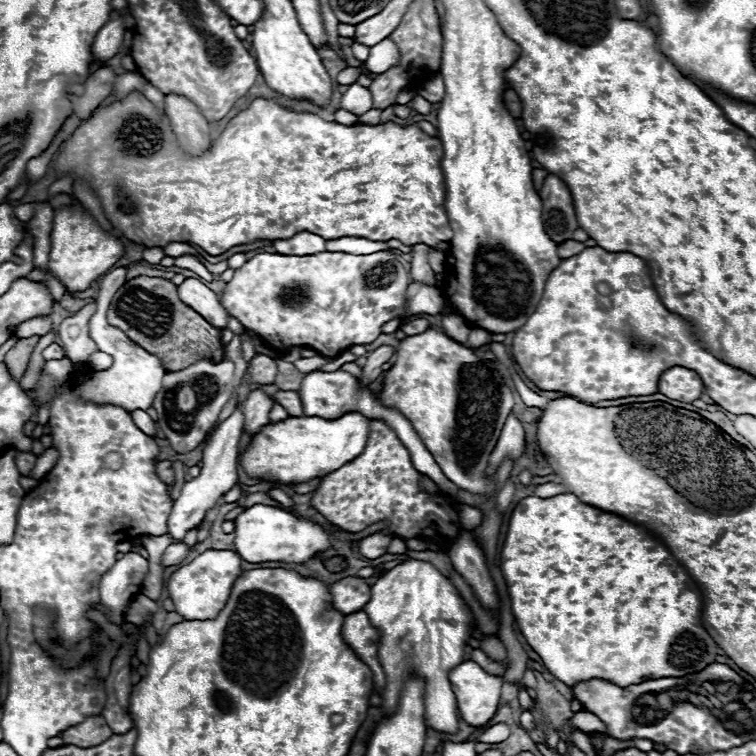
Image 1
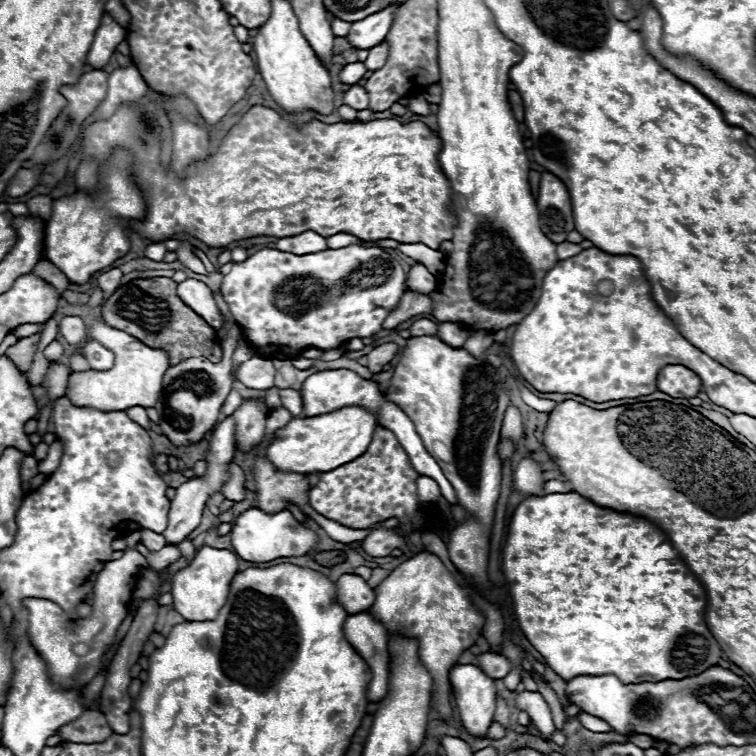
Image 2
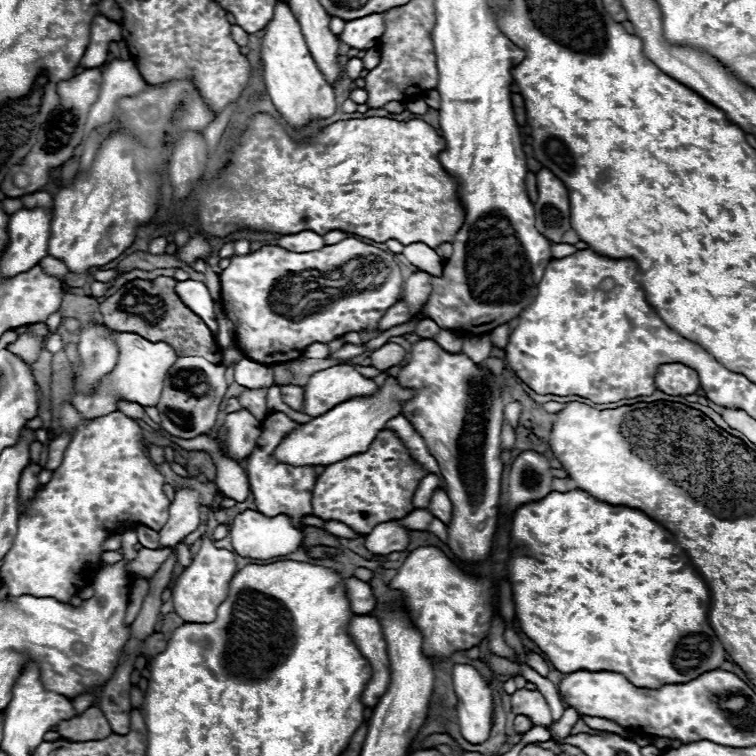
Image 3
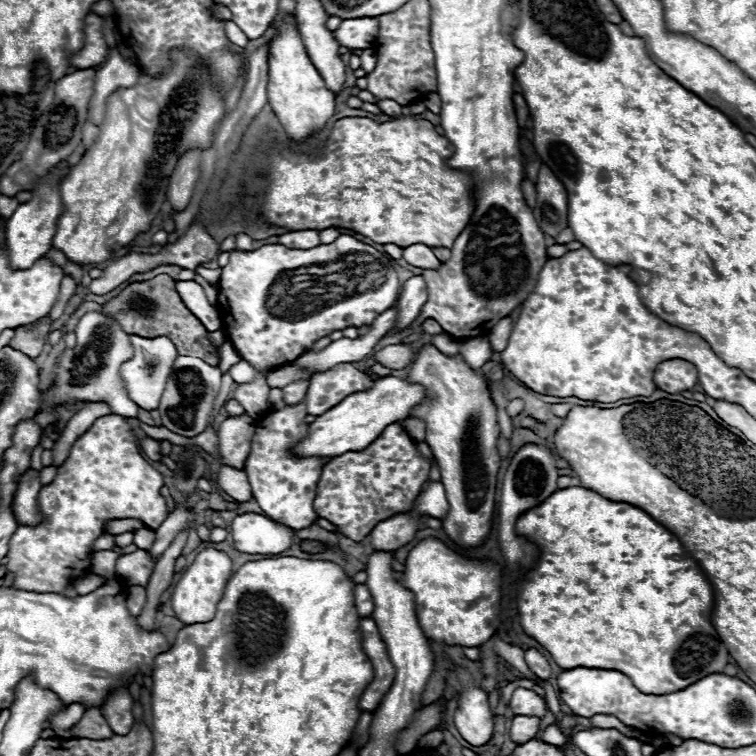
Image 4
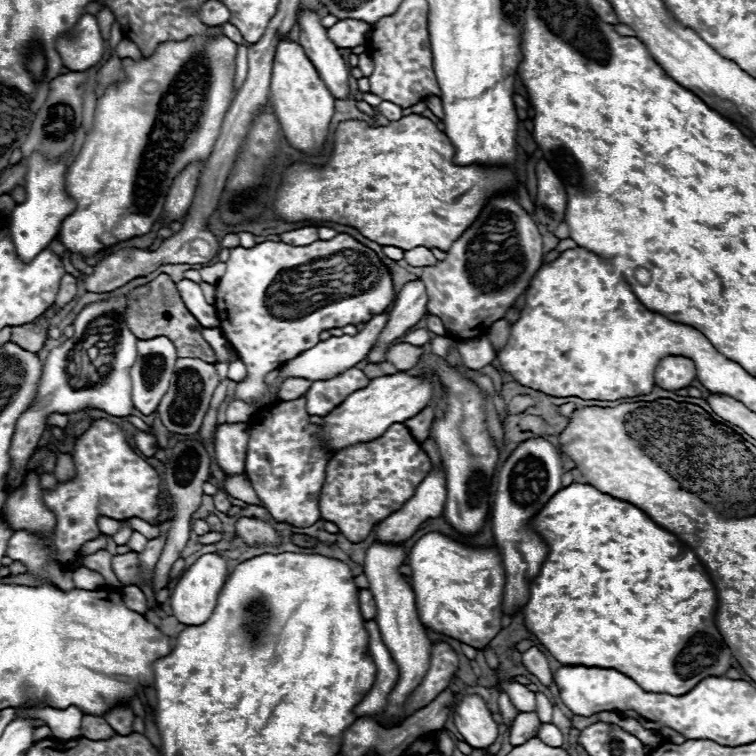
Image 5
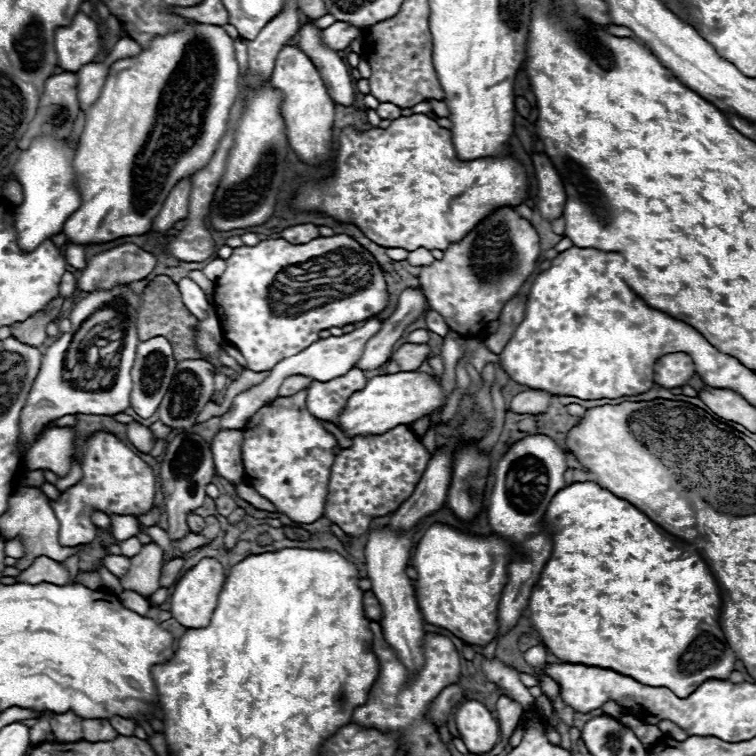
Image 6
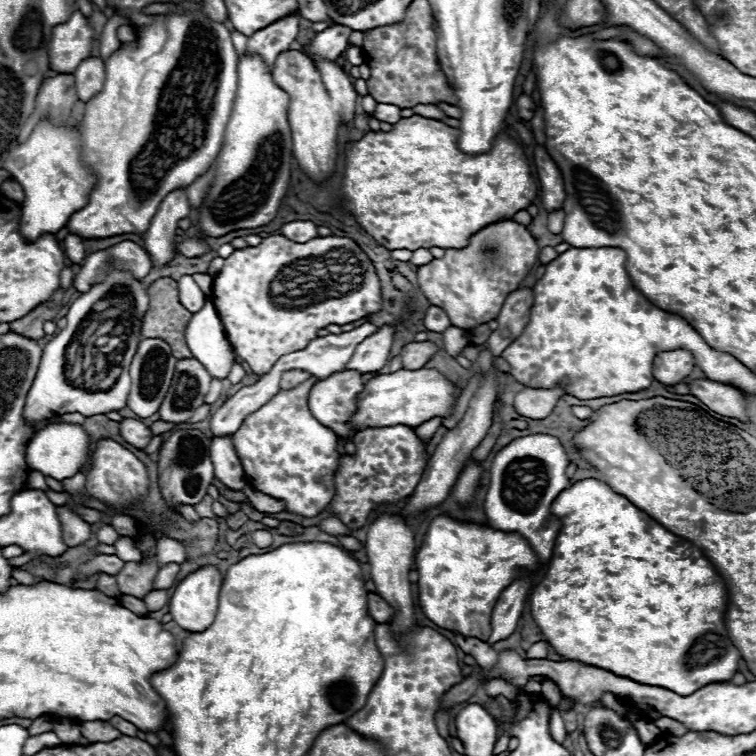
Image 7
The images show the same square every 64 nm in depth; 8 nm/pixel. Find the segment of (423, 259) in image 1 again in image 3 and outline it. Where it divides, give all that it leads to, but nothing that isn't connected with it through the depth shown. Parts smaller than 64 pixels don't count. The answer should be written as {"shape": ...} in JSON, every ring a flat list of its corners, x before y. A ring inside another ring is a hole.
{"shape":[[416,270,412,276,408,276,404,280,404,294,402,294,402,298,406,298,406,302,410,302,412,314,416,314,420,310,420,306,428,300,430,292,432,292,430,274,424,272,424,270]]}

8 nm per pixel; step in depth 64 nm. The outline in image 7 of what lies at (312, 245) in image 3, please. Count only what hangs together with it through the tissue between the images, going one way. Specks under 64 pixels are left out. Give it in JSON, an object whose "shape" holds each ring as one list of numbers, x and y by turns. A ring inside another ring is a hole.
{"shape":[[290,222,280,228,280,234,290,238,292,242,308,242,316,238,316,224,314,222]]}

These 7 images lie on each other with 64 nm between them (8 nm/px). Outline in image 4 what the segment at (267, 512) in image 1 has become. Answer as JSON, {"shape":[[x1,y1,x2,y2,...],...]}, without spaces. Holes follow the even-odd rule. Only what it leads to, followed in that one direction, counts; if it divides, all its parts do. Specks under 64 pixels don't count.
{"shape":[[254,512,236,516,230,530,236,550,246,554,274,556,286,552,294,544,292,528]]}

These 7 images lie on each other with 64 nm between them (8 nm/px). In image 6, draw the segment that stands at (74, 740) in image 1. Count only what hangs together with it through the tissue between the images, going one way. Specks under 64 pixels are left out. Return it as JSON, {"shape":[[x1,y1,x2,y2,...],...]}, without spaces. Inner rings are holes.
{"shape":[[104,718,82,720,82,732,84,732,84,740,88,740,88,742,106,742,106,740,114,740,118,736,118,732]]}

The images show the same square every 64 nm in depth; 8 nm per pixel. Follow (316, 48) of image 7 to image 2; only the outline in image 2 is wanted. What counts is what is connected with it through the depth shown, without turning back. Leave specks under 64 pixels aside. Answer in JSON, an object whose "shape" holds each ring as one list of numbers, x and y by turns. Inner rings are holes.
{"shape":[[394,2,394,4,386,6,384,10,380,10,376,14,370,14,364,20,352,22,352,30,346,36,350,40,350,44,354,48,366,48,366,50,378,46,386,38,386,34,390,32,394,16,396,16,396,10,400,6,402,6,402,2]]}

